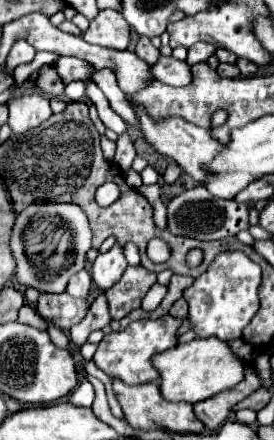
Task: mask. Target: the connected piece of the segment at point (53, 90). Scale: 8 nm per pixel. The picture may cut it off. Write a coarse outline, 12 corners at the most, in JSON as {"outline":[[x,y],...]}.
{"outline":[[43,65],[37,89],[47,97],[63,97],[65,83],[57,65]]}

